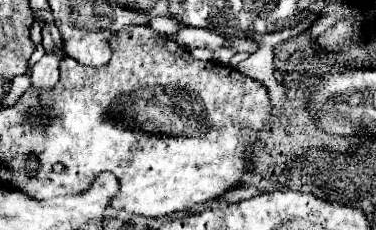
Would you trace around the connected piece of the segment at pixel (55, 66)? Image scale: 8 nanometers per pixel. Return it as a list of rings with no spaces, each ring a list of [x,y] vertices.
[[[45,54],[31,70],[31,88],[35,90],[51,90],[59,82],[59,60],[55,56]]]

